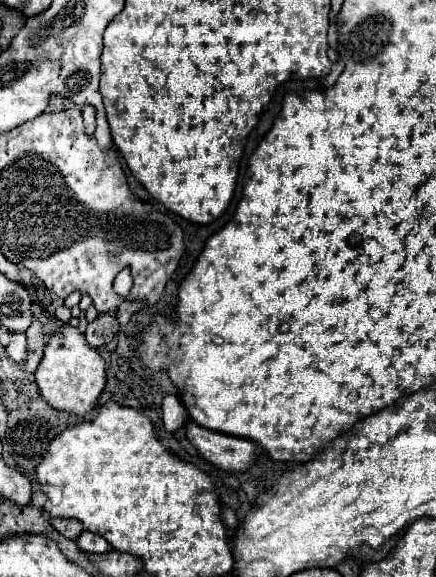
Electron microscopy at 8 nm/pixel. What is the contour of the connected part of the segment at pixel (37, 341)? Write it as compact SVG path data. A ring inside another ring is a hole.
M34 321L26 329L26 337L28 337L28 355L26 361L22 363L22 369L34 373L34 367L38 367L38 359L42 359L42 351L46 347L46 335L42 333L42 323Z

